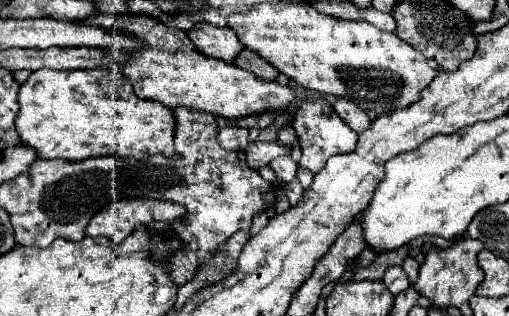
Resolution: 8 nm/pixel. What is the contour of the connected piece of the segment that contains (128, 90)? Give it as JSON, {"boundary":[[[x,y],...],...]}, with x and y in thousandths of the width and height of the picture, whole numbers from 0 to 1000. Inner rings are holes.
{"boundary":[[[222,215],[187,222],[73,222],[37,278],[37,361],[33,418],[53,462],[69,468],[77,500],[124,500],[136,513],[159,513],[187,494],[226,494],[226,500],[293,500],[301,487],[340,494],[344,437],[344,367],[336,342],[320,329],[277,316],[253,247]]]}

